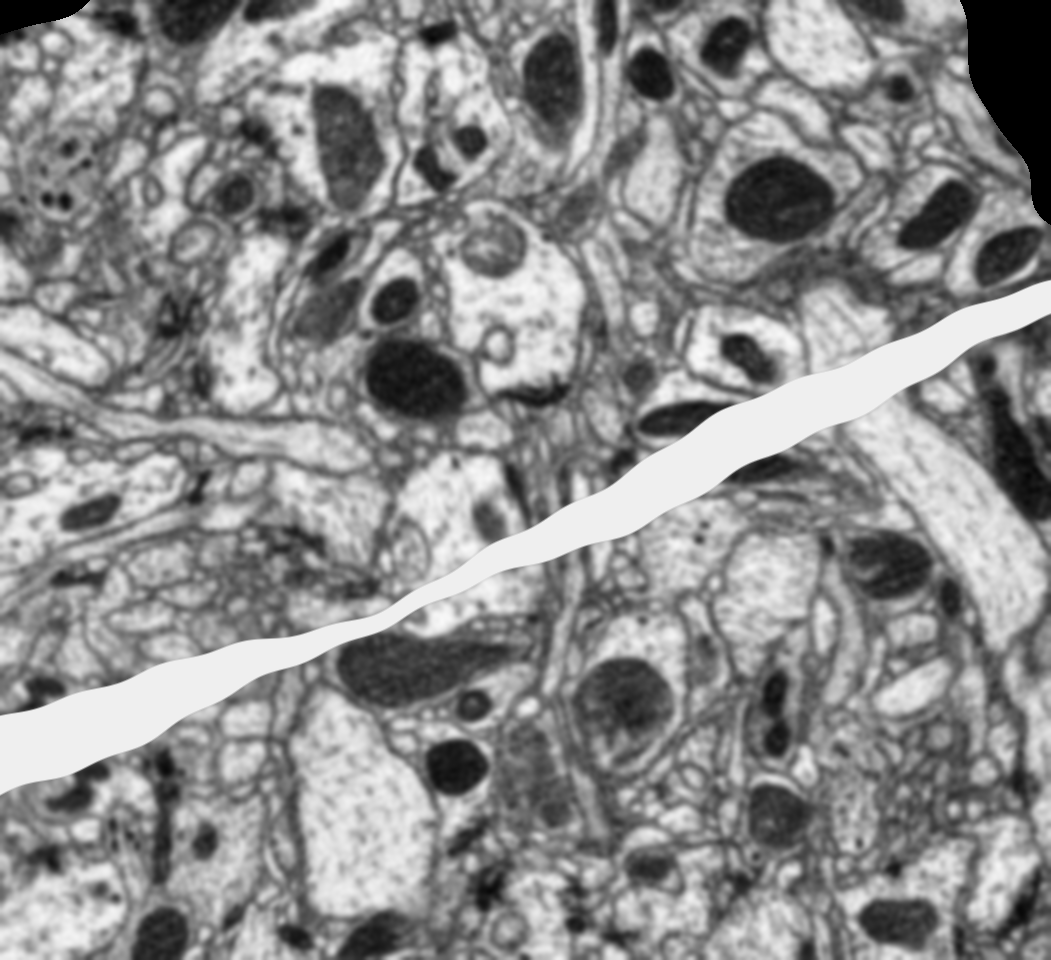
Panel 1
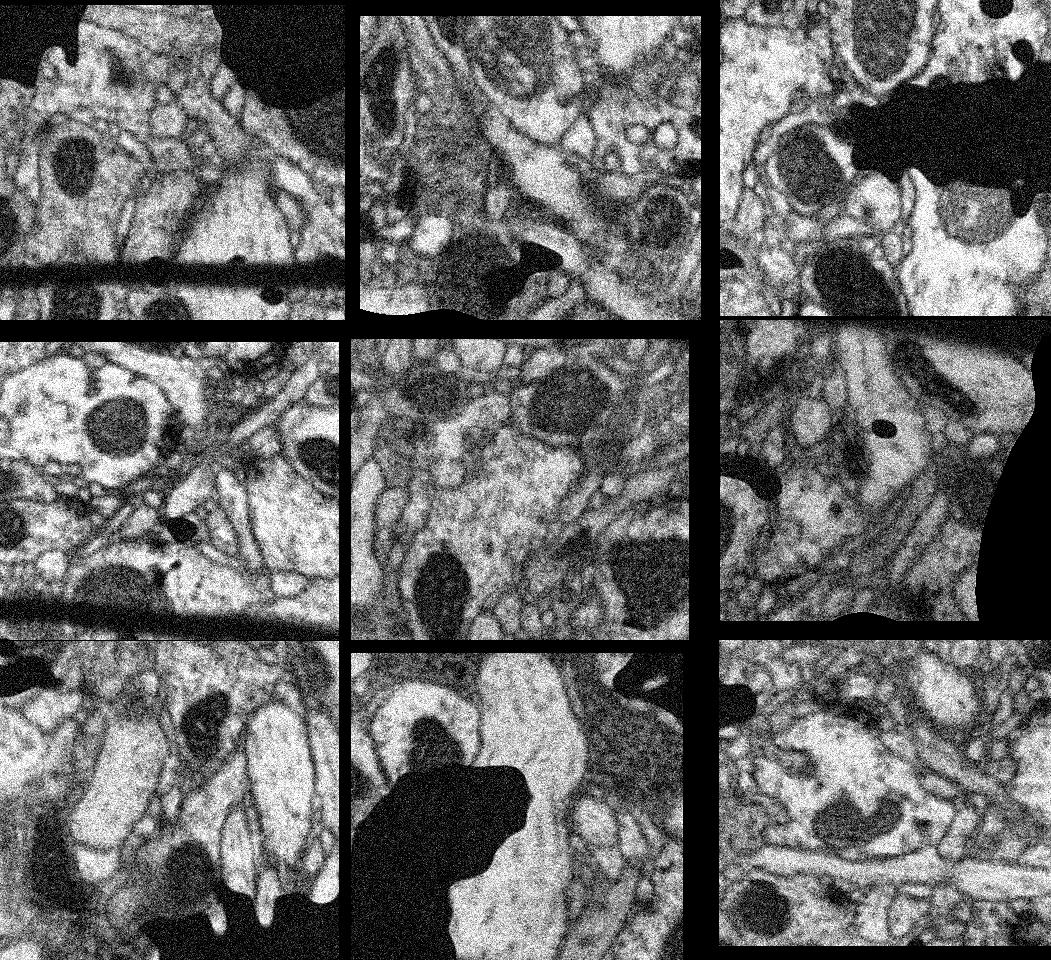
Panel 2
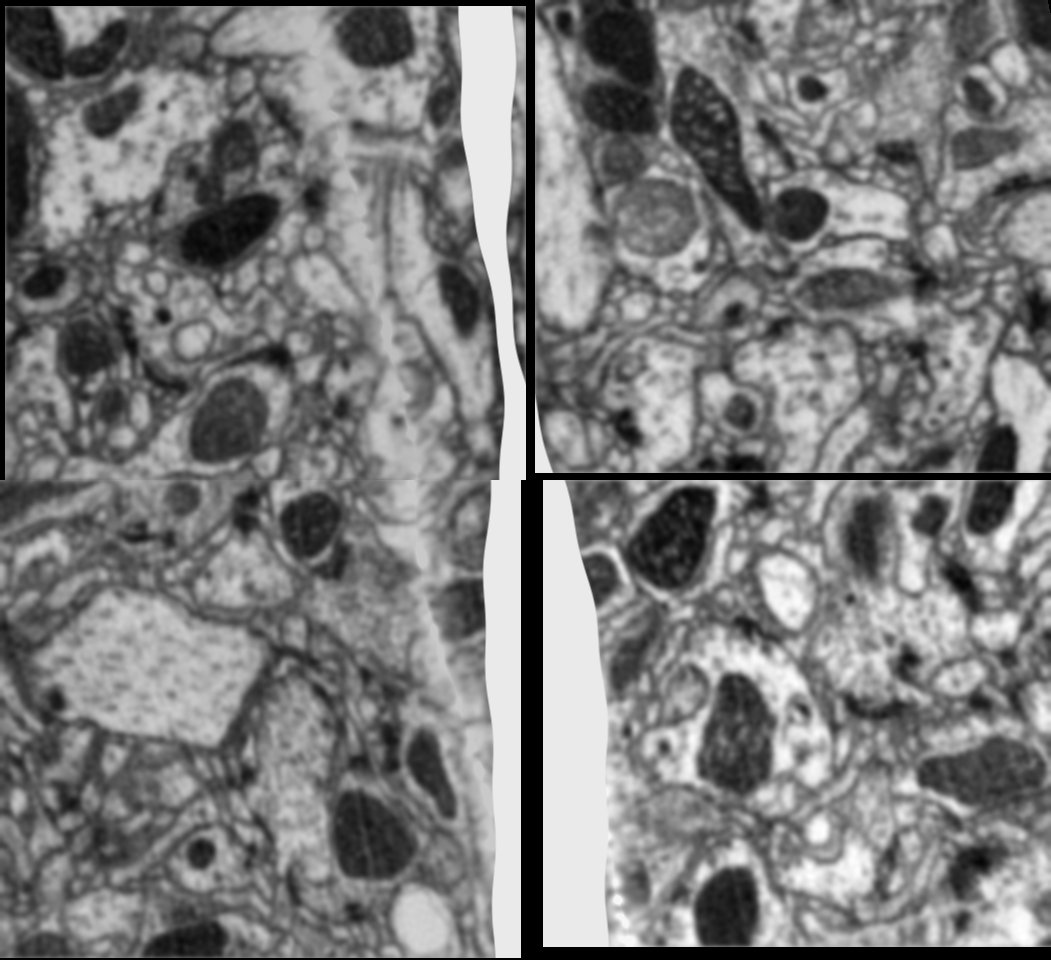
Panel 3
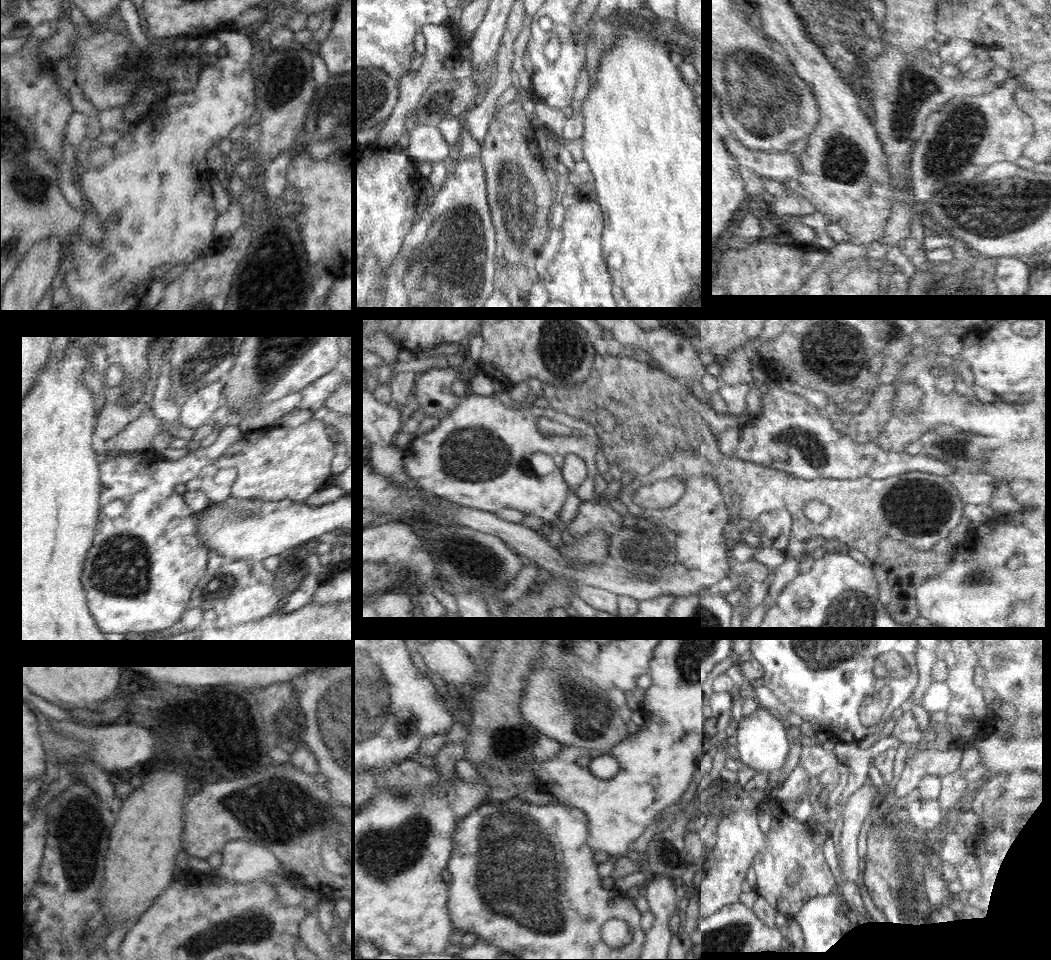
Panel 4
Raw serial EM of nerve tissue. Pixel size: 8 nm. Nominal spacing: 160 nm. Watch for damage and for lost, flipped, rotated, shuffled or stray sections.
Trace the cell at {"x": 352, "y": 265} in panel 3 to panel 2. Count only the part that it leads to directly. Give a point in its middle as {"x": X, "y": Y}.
{"x": 294, "y": 524}

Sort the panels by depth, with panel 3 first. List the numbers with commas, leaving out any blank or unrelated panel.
3, 4, 2, 1

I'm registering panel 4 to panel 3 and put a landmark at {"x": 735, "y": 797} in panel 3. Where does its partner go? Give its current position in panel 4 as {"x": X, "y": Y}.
{"x": 883, "y": 621}

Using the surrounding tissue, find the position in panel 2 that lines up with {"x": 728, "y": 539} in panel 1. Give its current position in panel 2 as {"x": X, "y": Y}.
{"x": 317, "y": 553}

